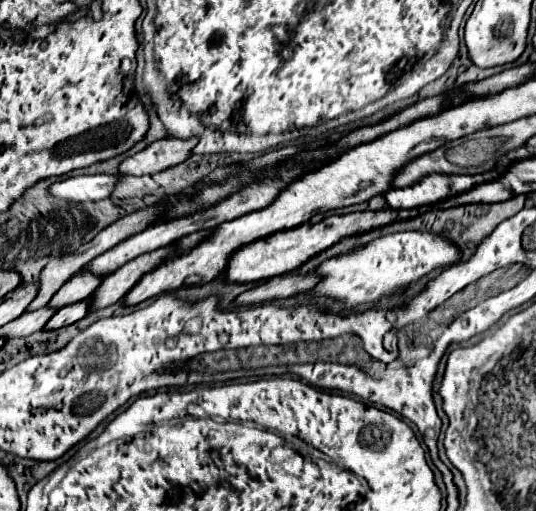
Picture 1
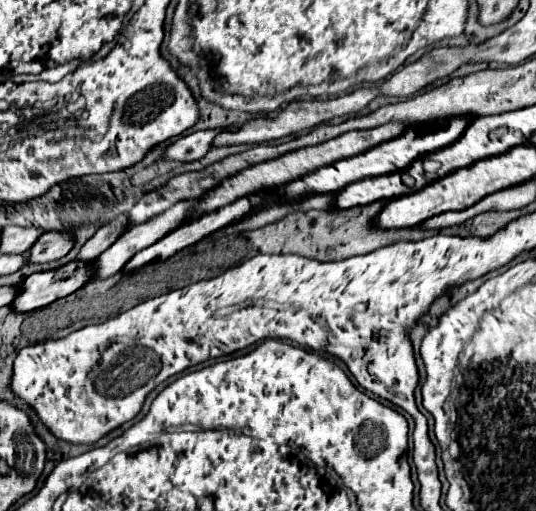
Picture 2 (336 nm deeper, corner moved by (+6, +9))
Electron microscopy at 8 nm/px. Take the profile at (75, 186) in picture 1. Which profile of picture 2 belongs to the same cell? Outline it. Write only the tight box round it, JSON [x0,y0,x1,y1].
[164,124,240,162]

